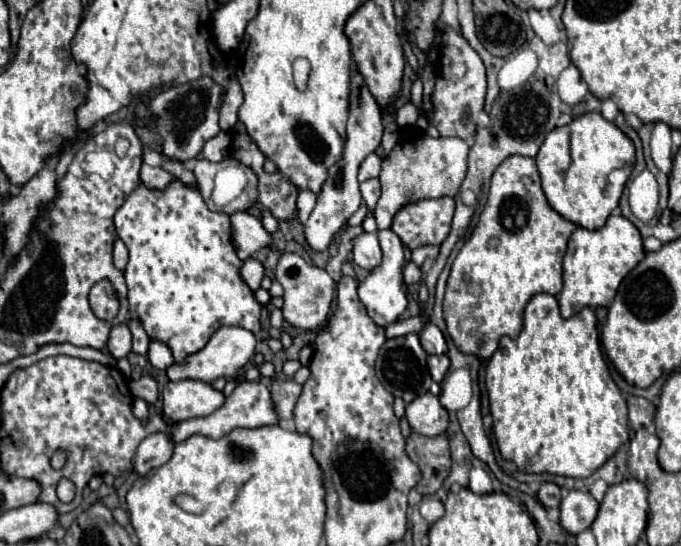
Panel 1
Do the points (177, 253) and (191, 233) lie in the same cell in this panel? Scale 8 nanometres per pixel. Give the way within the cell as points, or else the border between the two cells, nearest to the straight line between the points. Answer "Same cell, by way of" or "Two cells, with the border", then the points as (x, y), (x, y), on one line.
Same cell, by way of (180, 240)

